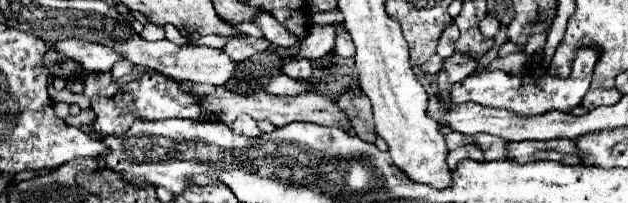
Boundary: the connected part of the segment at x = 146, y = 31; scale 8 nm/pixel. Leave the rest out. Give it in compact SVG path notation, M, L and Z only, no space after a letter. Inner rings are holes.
M145 24L139 36L141 36L143 40L151 40L151 42L153 42L153 40L163 40L163 38L165 38L165 32L159 30L155 24Z

